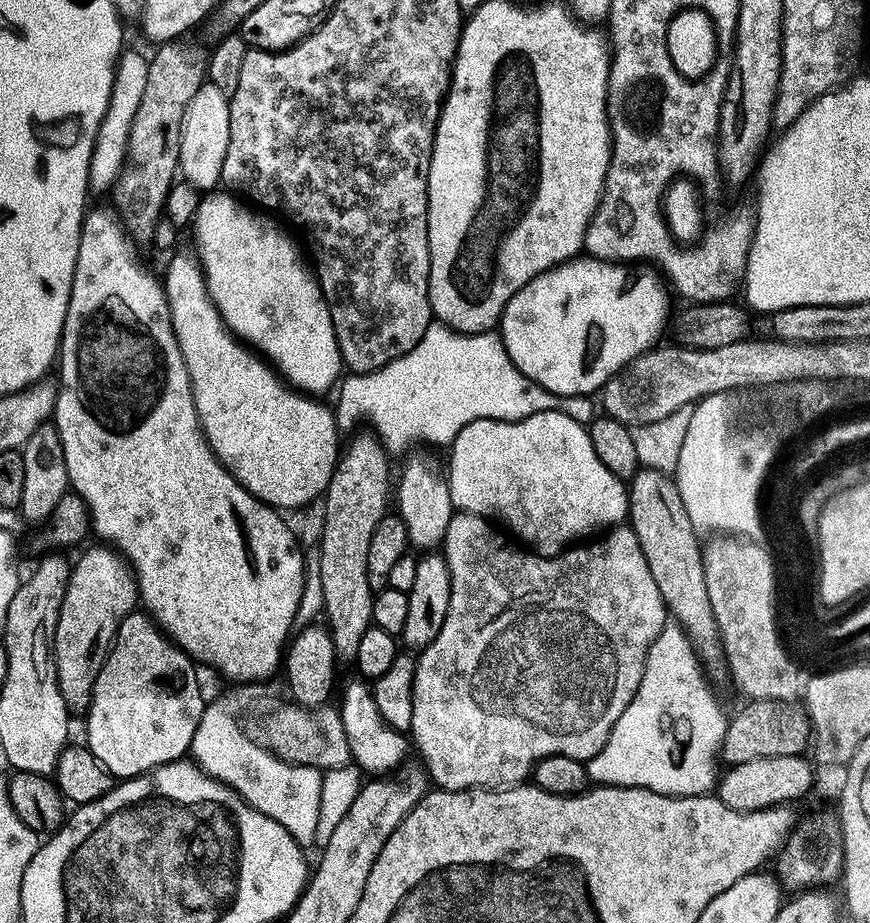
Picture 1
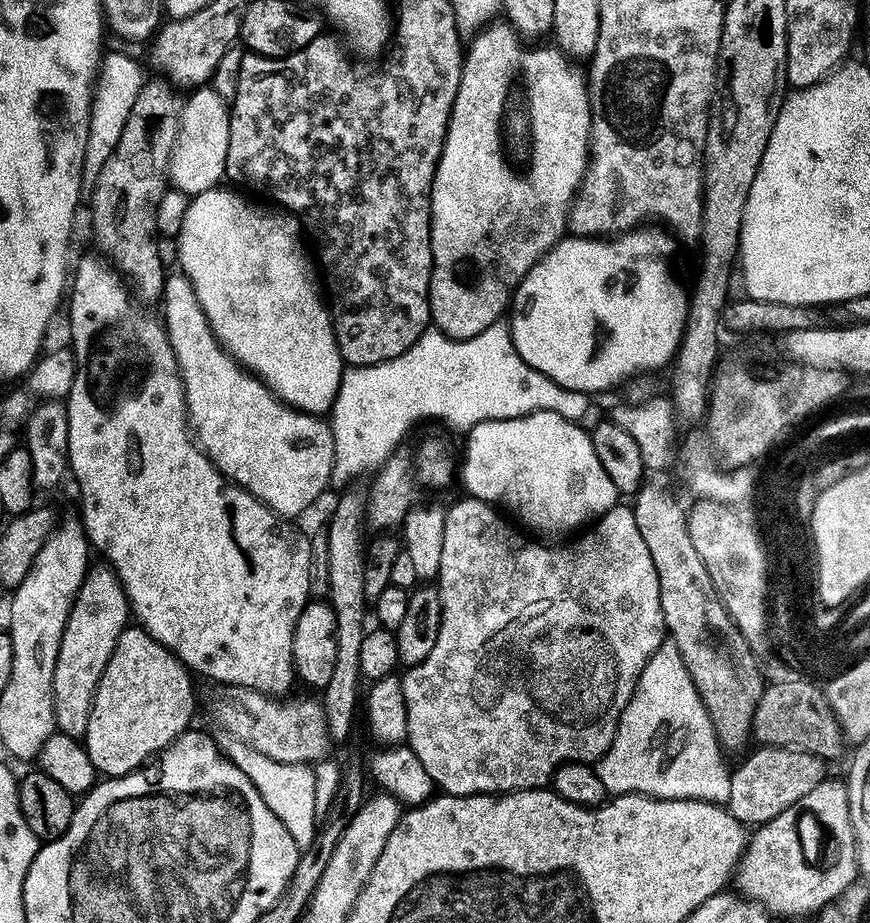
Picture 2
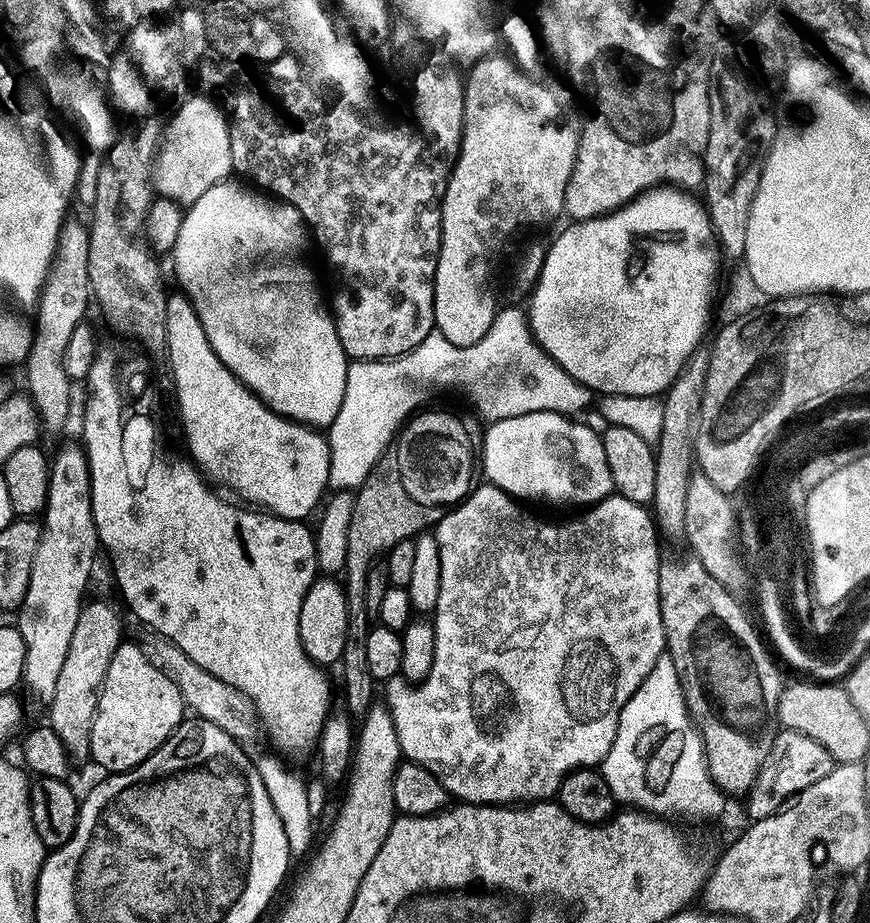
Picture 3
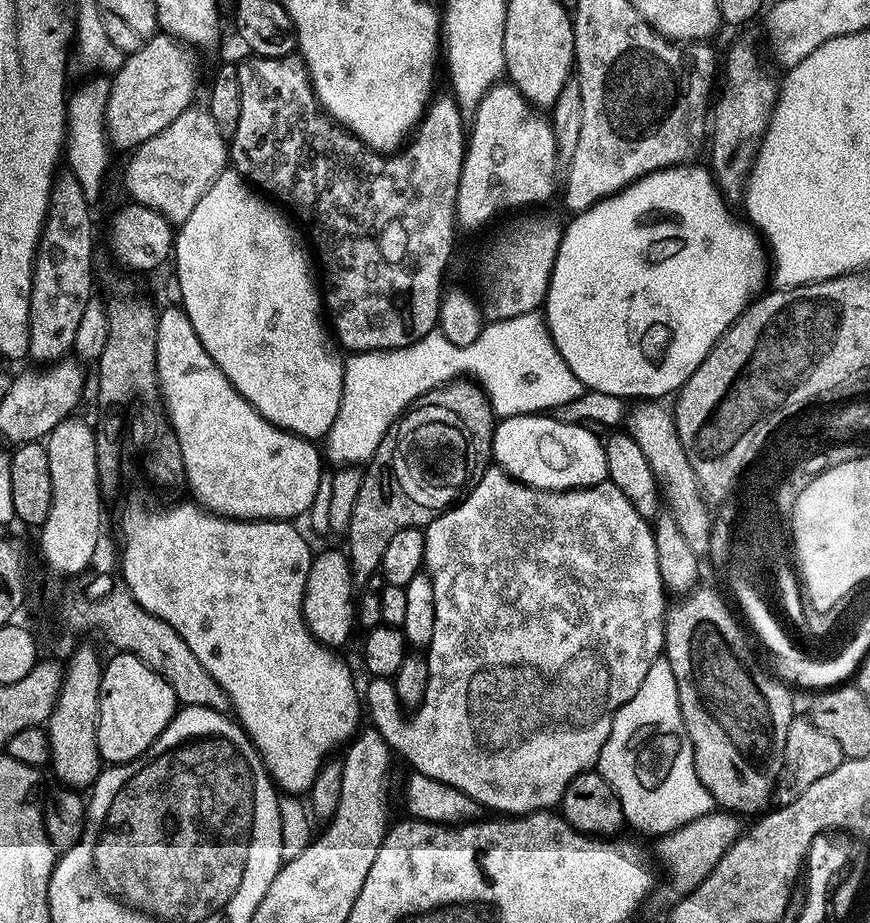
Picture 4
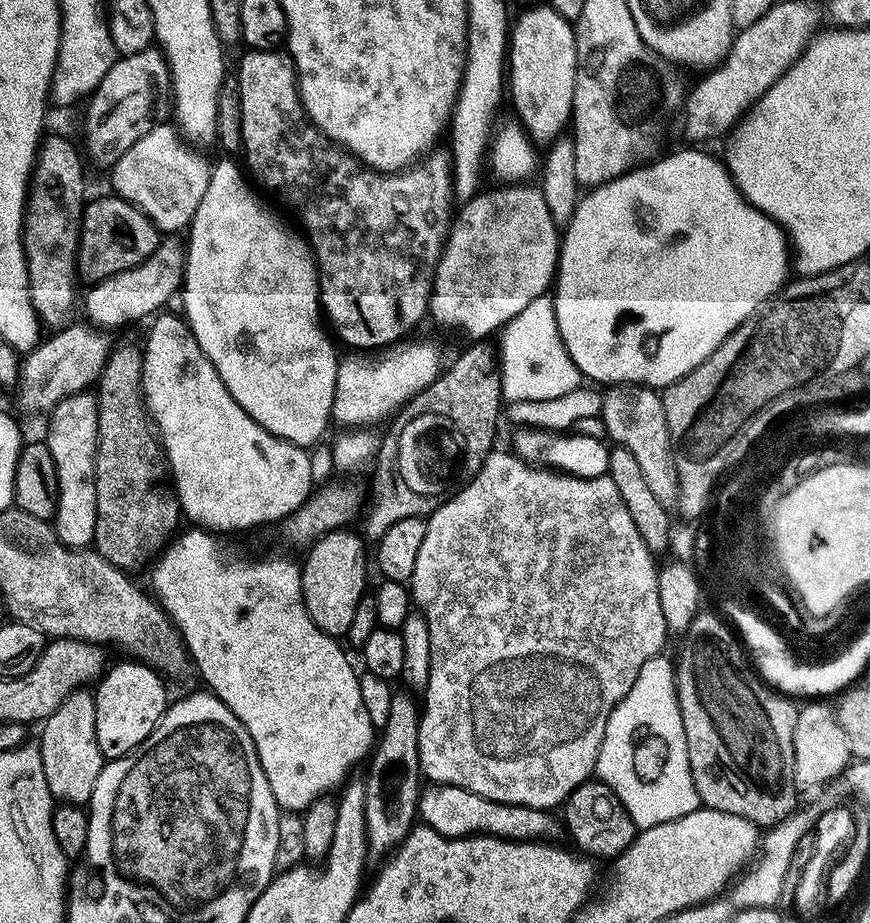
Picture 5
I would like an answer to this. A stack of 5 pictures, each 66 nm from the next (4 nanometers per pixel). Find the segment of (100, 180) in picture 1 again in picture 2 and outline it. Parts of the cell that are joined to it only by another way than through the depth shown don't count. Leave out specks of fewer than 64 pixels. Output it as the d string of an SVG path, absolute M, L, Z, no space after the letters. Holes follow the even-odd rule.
M112 52L103 57L100 70L94 85L94 99L92 102L92 121L90 134L86 142L86 158L84 159L84 173L80 179L83 191L90 194L102 174L102 166L110 154L114 154L114 146L118 146L118 138L122 134L122 126L126 126L126 118L130 114L130 106L134 106L134 98L140 93L140 68L128 56L120 52Z

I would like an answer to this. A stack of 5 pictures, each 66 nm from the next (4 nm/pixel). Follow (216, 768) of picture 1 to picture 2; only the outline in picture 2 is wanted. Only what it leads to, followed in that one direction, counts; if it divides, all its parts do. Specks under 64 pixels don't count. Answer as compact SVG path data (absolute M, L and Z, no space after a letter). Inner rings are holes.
M233 740L228 744L228 748L226 747L228 758L234 761L235 765L254 782L266 806L274 811L286 830L290 831L296 848L304 851L310 846L318 825L314 816L315 776L313 769L305 764L274 762L264 754Z

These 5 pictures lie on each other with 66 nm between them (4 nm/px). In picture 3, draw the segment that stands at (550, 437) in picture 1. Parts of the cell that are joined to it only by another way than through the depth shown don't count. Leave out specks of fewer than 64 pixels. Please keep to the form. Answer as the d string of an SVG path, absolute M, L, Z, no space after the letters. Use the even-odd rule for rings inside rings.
M531 412L522 414L514 418L502 418L501 420L491 421L483 429L482 447L479 449L478 456L482 461L482 476L487 483L492 484L495 488L500 488L510 496L516 497L521 502L527 500L541 500L544 504L580 504L579 506L591 506L606 497L613 495L614 489L612 479L610 478L610 466L606 466L606 450L602 450L600 441L601 433L595 432L592 428L587 428L584 424L579 424L579 419L563 416L560 412Z

